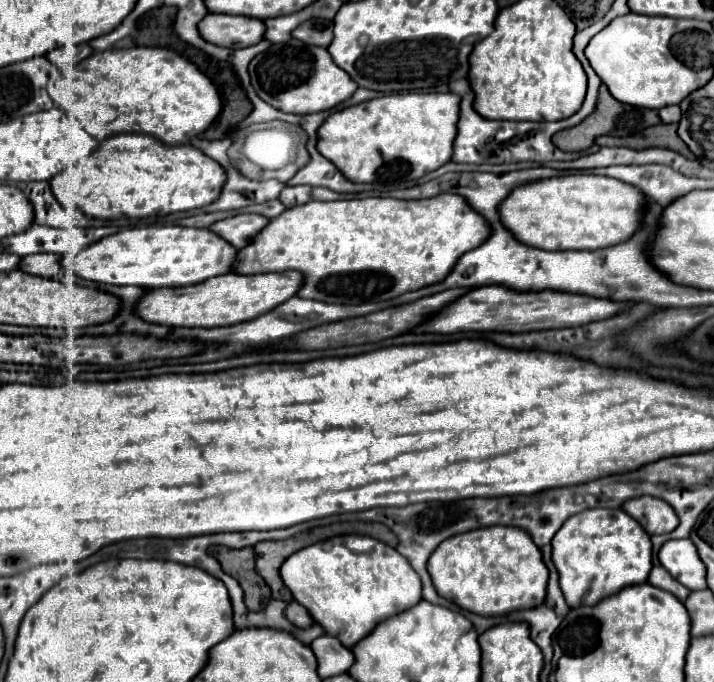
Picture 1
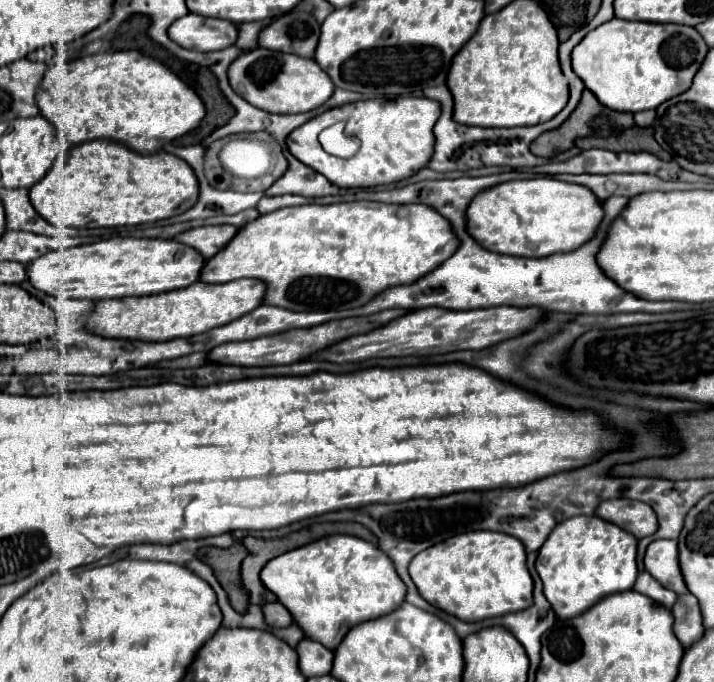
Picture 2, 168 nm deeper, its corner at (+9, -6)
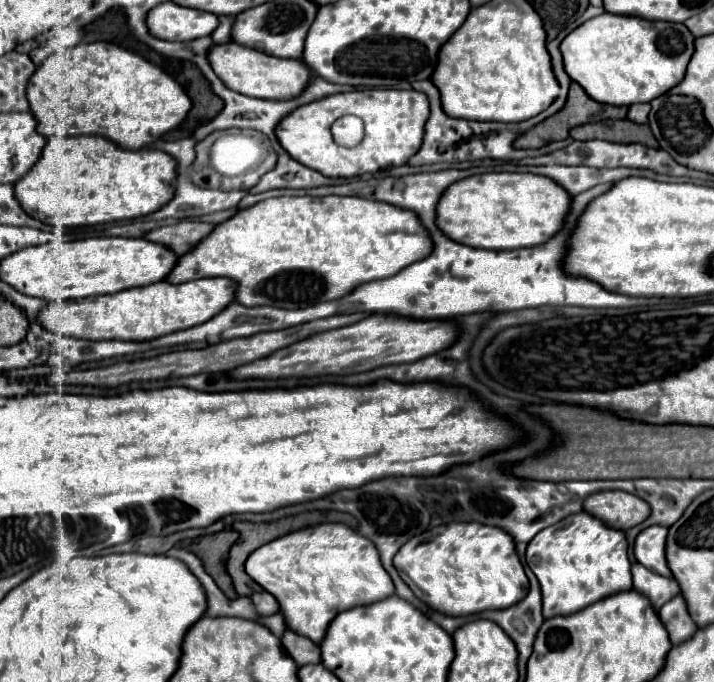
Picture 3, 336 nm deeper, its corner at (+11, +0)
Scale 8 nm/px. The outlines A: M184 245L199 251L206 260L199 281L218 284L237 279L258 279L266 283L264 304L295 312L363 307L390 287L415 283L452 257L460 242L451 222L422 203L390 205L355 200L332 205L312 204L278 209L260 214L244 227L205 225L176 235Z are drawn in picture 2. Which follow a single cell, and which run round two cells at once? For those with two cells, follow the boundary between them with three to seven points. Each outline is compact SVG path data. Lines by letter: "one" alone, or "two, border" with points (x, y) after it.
A: two, border (240, 228), (226, 245), (206, 260)

